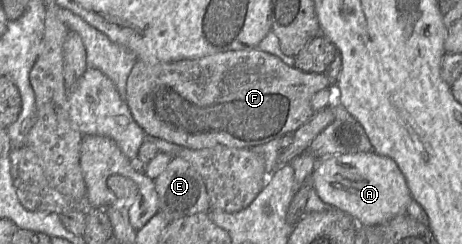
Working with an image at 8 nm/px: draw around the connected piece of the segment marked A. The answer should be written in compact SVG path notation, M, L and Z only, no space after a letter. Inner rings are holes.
M374 151L334 155L318 160L310 182L324 203L349 214L360 227L382 224L407 214L413 200L396 162Z

